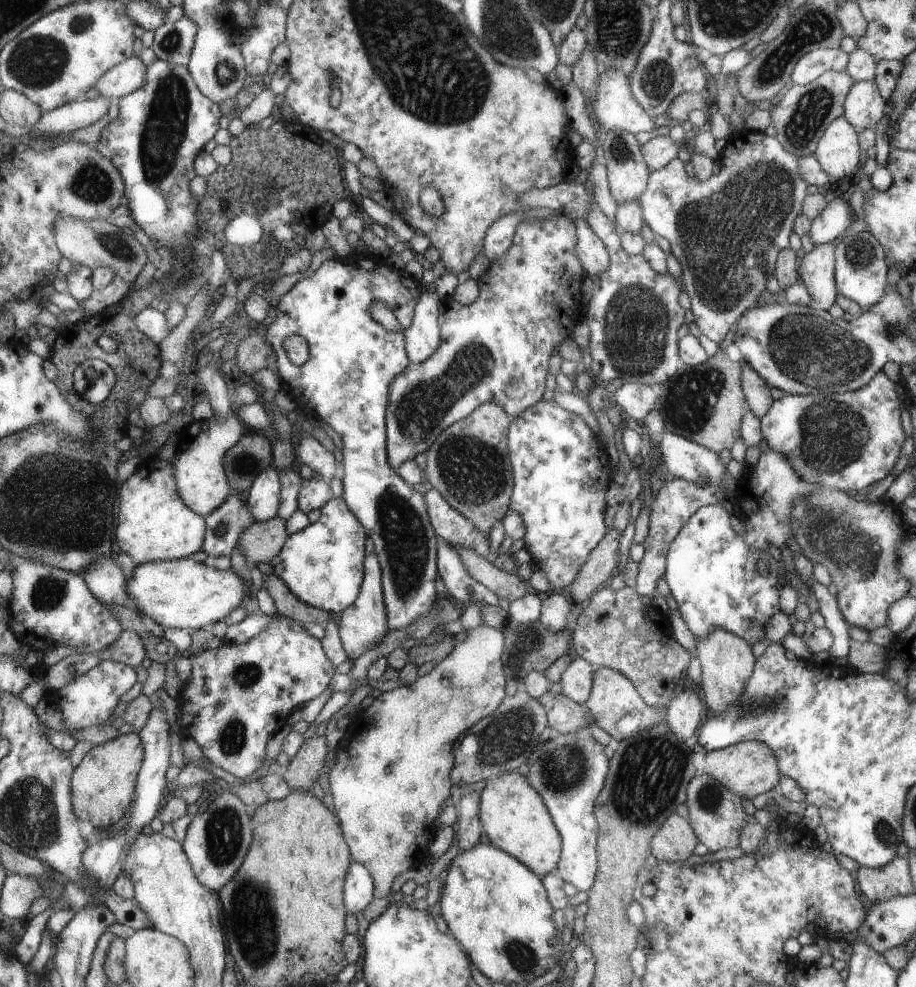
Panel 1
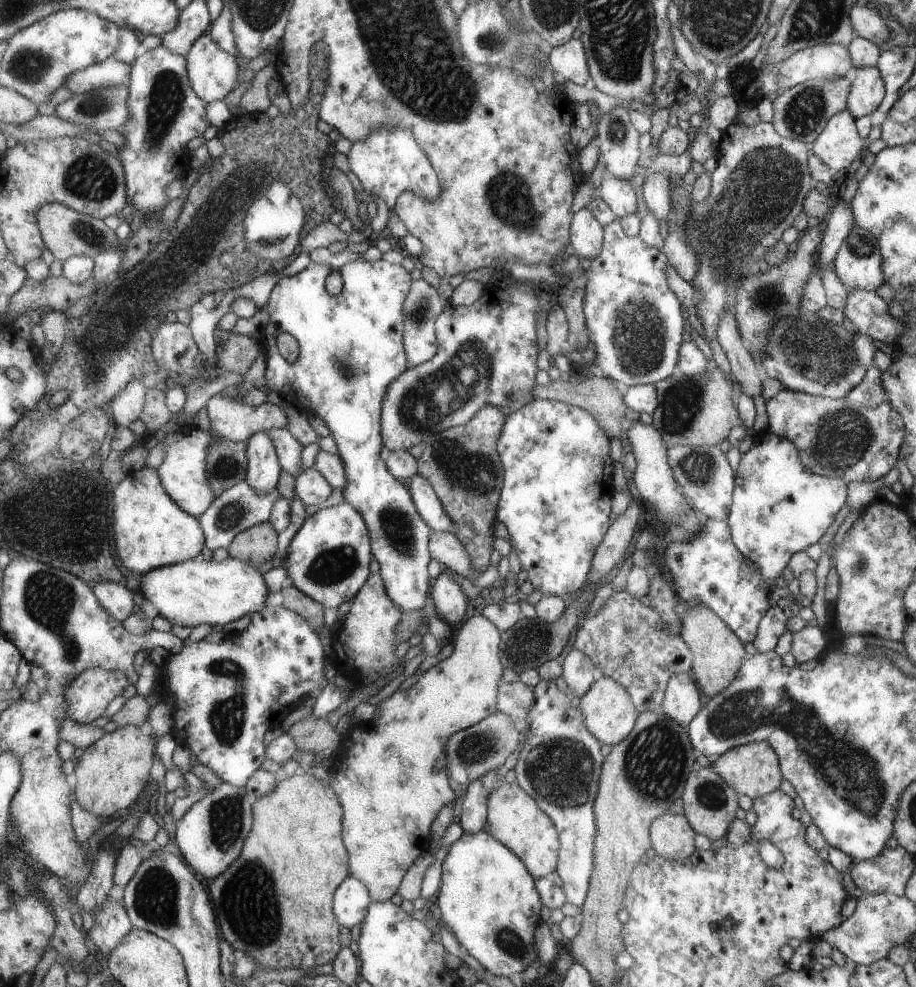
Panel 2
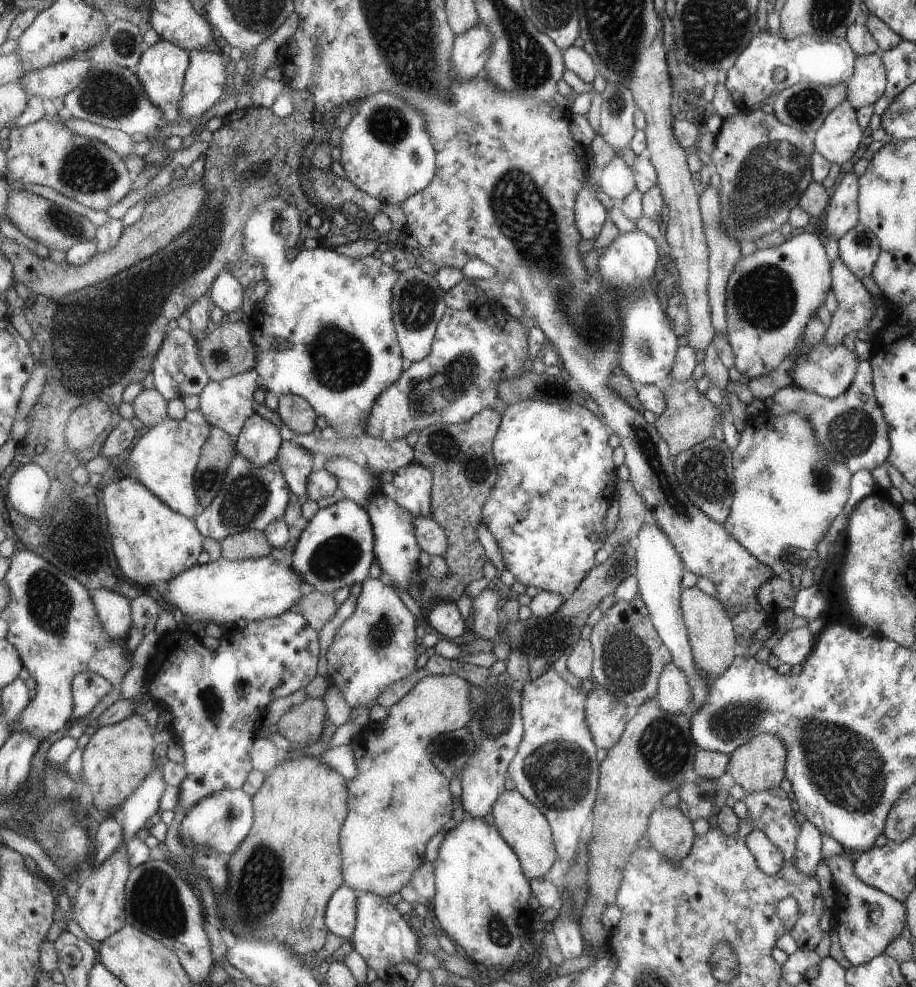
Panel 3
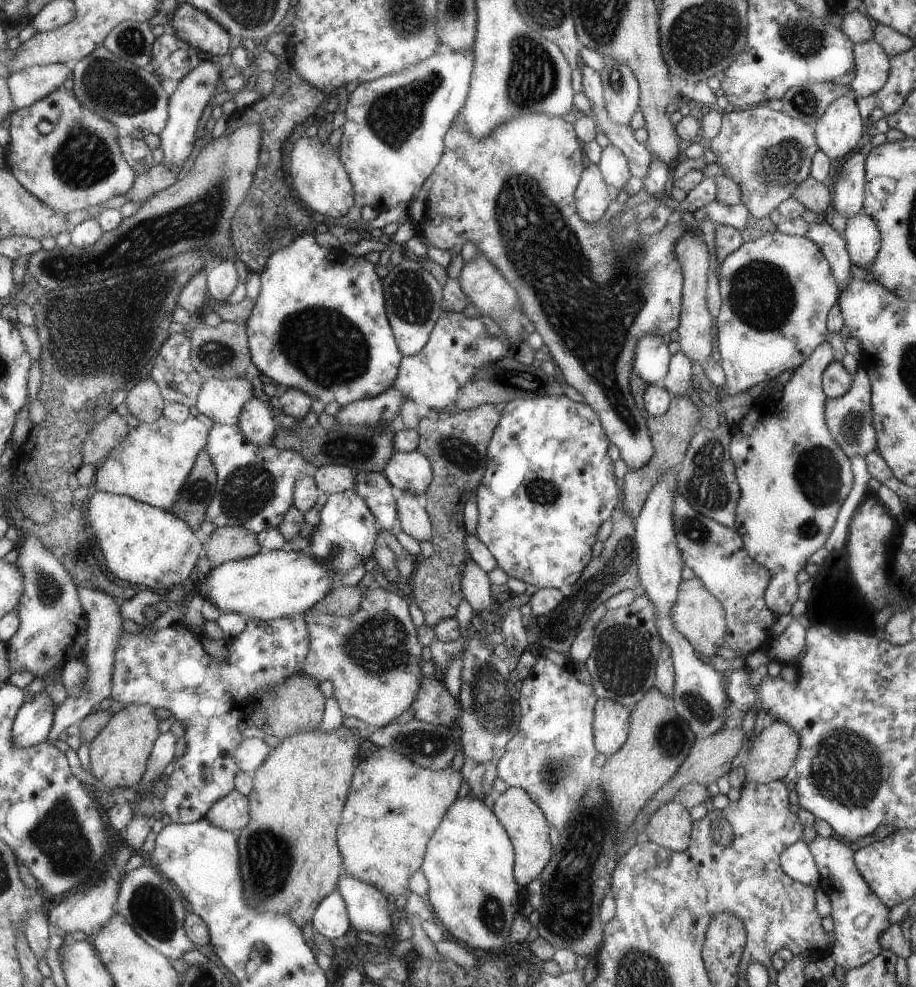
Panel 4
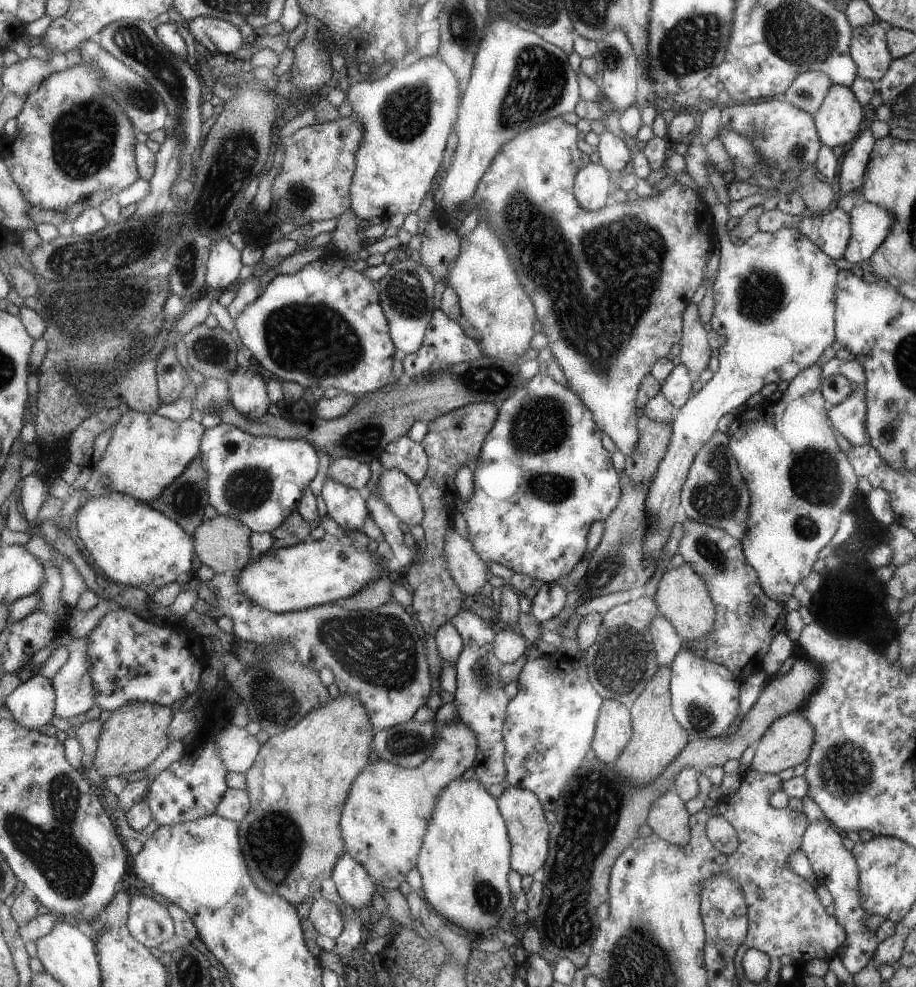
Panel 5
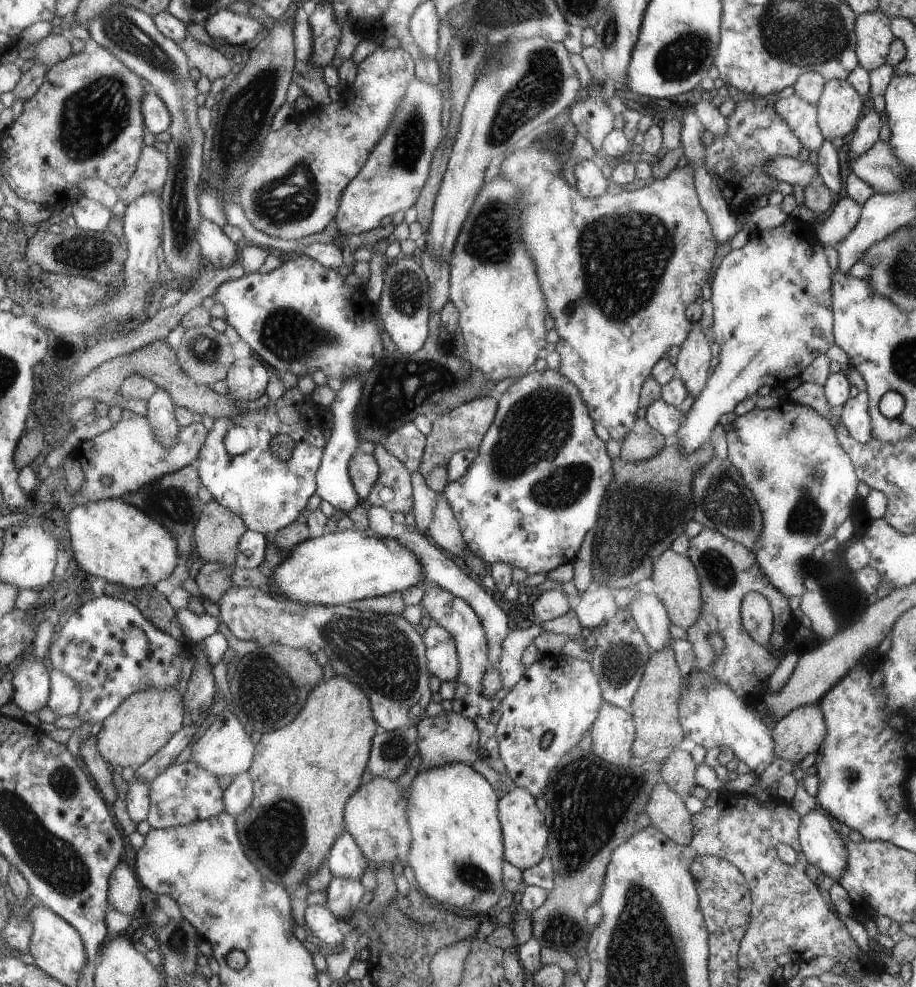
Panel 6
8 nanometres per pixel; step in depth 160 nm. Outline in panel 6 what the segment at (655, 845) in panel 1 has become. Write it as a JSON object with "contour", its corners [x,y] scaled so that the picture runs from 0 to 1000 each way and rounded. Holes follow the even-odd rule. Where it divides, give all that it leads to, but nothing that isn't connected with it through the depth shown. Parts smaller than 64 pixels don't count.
{"contour":[[[724,791],[712,798],[703,823],[710,836],[721,841],[740,856],[752,855],[754,849],[754,825],[748,821],[747,810]]]}

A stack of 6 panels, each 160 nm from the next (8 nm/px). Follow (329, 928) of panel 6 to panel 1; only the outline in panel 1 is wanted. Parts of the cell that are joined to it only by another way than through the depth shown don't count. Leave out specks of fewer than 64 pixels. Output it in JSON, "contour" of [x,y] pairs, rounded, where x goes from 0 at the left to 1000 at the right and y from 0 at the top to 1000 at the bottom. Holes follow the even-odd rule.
{"contour":[[[385,873],[377,892],[374,908],[377,908],[377,920],[380,926],[390,926],[396,923],[407,912],[409,904],[409,892],[407,886],[394,875]]]}

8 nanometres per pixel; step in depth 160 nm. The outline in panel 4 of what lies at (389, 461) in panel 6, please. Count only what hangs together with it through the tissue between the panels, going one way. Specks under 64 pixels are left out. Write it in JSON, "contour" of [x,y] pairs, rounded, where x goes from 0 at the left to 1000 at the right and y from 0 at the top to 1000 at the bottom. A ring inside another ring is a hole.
{"contour":[[[434,499],[436,534],[456,549],[469,549],[474,544],[472,524],[462,505],[451,499]]]}

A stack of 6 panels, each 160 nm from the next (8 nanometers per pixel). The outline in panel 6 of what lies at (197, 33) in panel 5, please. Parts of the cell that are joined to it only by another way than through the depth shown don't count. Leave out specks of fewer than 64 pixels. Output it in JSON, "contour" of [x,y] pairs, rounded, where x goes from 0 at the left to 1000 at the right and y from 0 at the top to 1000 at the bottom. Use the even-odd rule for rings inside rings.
{"contour":[[[243,9],[229,16],[222,27],[235,45],[261,48],[274,43],[287,30],[286,21],[283,14],[276,10],[270,16],[261,16]]]}

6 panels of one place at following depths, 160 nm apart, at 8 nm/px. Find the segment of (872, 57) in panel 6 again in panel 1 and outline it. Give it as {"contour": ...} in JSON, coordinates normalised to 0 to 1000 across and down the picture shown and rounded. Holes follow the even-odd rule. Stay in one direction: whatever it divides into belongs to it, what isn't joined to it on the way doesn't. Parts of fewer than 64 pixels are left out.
{"contour":[[[933,82],[921,100],[919,118],[934,133],[953,131],[965,116],[967,103],[952,82]]]}

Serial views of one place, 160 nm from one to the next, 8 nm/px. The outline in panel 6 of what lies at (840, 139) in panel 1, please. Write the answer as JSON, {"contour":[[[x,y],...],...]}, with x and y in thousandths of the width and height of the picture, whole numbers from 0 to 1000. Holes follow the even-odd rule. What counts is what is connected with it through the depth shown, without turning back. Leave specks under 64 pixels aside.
{"contour":[[[924,80],[902,81],[891,106],[892,124],[901,143],[925,138],[940,116],[940,97]]]}

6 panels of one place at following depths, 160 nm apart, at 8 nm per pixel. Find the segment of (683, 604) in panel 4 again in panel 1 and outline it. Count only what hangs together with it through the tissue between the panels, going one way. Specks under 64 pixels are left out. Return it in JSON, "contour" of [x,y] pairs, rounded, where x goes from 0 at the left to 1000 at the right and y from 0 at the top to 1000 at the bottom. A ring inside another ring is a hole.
{"contour":[[[778,636],[770,646],[759,645],[759,661],[765,675],[765,691],[762,695],[772,722],[787,723],[796,713],[805,710],[812,702],[813,691],[822,680],[822,663],[813,647],[805,645],[789,636]]]}

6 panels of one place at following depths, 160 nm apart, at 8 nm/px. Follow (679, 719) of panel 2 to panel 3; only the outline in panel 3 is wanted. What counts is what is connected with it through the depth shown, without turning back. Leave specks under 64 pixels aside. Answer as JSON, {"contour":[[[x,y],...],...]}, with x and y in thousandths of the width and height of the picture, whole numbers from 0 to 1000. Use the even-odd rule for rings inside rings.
{"contour":[[[730,672],[718,688],[718,702],[715,707],[721,716],[731,722],[745,722],[754,709],[753,695],[748,682]]]}

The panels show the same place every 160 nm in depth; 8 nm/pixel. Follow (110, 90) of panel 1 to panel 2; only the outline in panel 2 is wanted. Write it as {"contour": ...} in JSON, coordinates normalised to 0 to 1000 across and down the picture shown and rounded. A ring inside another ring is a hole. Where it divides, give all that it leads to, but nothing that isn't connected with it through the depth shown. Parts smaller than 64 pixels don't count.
{"contour":[[[120,58],[114,63],[80,73],[69,87],[80,94],[97,94],[110,87],[134,87],[136,79],[144,78],[144,67]]]}

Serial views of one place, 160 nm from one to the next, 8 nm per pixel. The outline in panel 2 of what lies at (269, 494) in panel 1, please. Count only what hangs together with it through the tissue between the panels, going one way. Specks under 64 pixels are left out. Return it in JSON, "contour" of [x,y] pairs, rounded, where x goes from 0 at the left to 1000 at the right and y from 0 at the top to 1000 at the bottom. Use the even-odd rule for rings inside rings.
{"contour":[[[283,436],[272,444],[270,464],[272,466],[271,488],[281,501],[296,501],[303,495],[308,472],[298,444],[289,436]]]}

